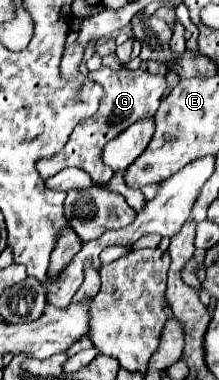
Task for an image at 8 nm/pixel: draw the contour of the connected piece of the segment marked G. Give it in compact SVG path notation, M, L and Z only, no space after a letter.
M100 67L98 71L90 71L90 79L104 87L104 97L100 99L100 107L92 117L80 121L74 127L68 143L64 145L64 149L60 153L52 155L50 159L40 159L36 163L38 173L44 179L56 175L58 171L62 171L62 167L64 169L66 167L78 167L78 169L84 169L94 183L106 183L114 171L102 163L104 145L108 141L112 141L116 135L120 135L120 131L130 127L132 123L136 123L138 119L154 115L160 107L160 99L162 99L164 87L166 87L164 75L154 75L154 73L144 71L144 69L112 71L110 67Z

